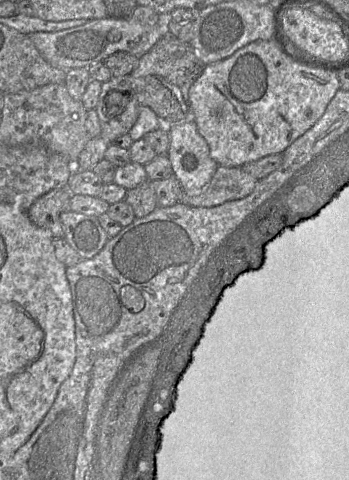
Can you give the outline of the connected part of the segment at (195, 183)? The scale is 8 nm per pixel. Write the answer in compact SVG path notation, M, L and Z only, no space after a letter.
M191 119L170 125L166 155L171 163L173 175L187 195L200 194L218 167L210 156L208 144Z

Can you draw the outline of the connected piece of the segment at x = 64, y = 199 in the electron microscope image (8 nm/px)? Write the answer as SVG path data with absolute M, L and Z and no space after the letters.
M67 188L55 189L38 198L26 211L33 224L50 231L54 238L64 238L60 215L70 210L72 193Z

